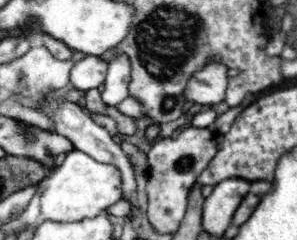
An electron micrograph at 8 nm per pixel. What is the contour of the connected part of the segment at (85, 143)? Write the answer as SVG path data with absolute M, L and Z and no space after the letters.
M62 101L62 103L54 103L52 107L52 119L54 119L54 125L56 125L56 133L70 139L72 145L84 153L88 153L90 157L94 157L96 161L104 161L104 163L114 163L120 173L122 173L122 181L124 181L124 197L132 203L134 211L136 211L136 179L134 179L134 171L132 171L132 165L126 157L126 153L120 149L118 143L114 143L114 139L110 137L110 133L96 125L90 115L78 105L78 103L70 103L70 101Z

